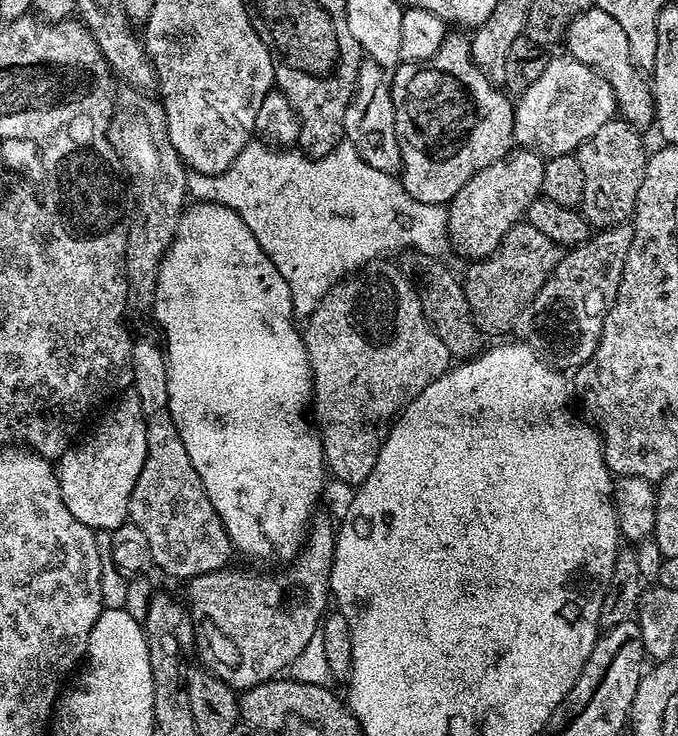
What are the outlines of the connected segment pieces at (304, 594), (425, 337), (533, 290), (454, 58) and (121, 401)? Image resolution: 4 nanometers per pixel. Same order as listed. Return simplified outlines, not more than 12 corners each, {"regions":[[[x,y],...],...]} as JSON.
{"regions":[[[313,515],[285,572],[187,581],[199,663],[275,680],[330,608],[336,528]],[[399,263],[307,317],[314,428],[359,486],[454,357]],[[526,222],[463,273],[481,333],[515,325],[562,249]],[[467,35],[390,83],[410,198],[447,205],[513,151]],[[122,392],[58,457],[62,502],[93,530],[128,520],[146,462],[138,394]]]}

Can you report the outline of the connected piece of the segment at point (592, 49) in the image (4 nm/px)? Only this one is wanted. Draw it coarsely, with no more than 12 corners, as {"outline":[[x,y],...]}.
{"outline":[[590,7],[570,22],[567,55],[614,90],[619,115],[653,123],[650,80],[626,30]]}

